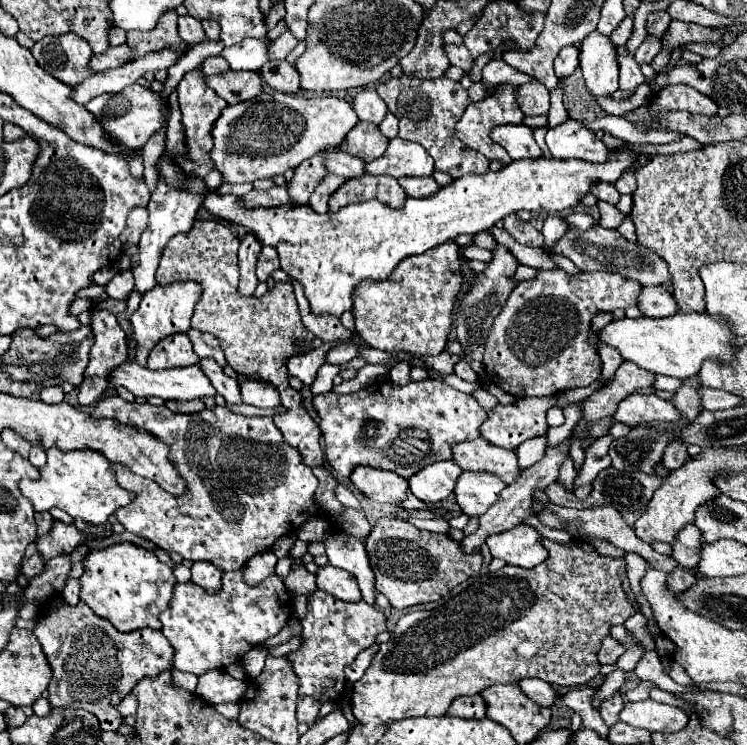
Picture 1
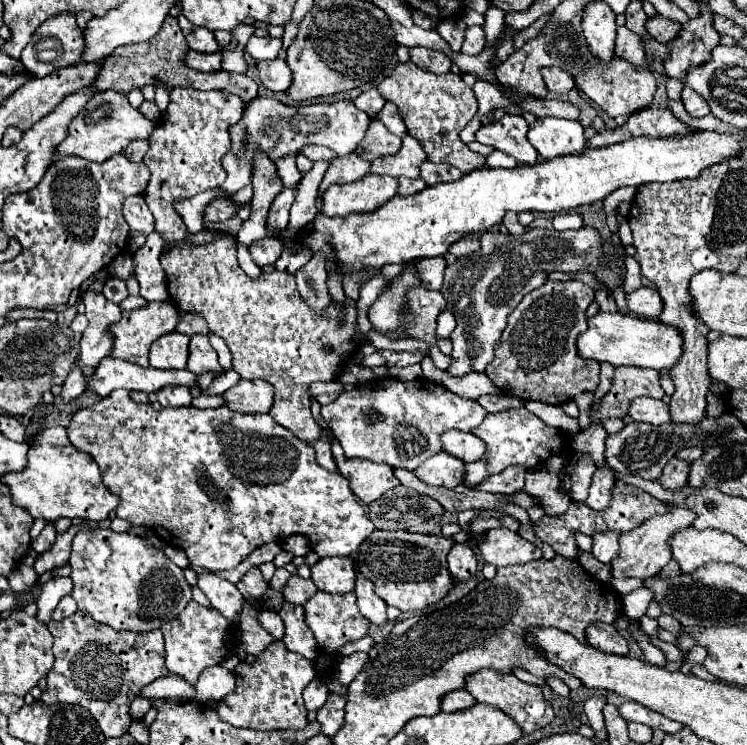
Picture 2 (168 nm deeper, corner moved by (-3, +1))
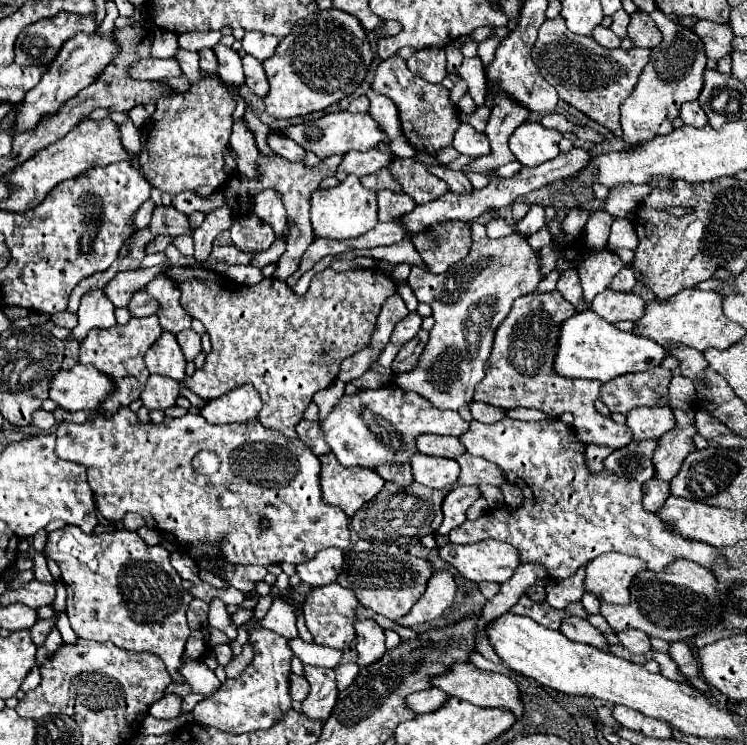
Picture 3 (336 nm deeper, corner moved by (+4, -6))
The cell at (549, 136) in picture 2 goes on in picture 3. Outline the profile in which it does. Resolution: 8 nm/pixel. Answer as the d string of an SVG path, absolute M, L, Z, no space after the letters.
M525 121L509 137L509 149L521 165L537 167L543 161L551 161L559 155L559 141L559 131L545 129L541 123Z

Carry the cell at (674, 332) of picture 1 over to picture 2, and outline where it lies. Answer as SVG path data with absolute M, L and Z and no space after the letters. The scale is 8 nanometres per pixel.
M598 312L588 320L588 330L578 338L578 352L584 358L610 362L612 366L640 366L654 368L658 372L672 370L682 356L682 334L676 326L664 324L660 320L642 320L632 318L620 312Z

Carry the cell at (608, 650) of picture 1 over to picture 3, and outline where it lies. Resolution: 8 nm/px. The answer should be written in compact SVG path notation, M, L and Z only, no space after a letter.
M565 617L563 625L559 629L563 635L567 635L571 641L577 643L589 643L597 649L607 649L607 641L601 631L597 631L587 619L581 617Z

